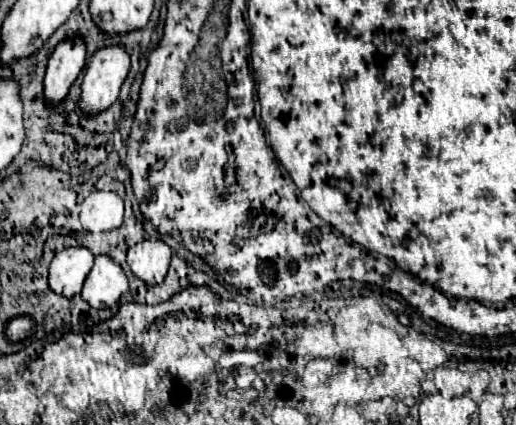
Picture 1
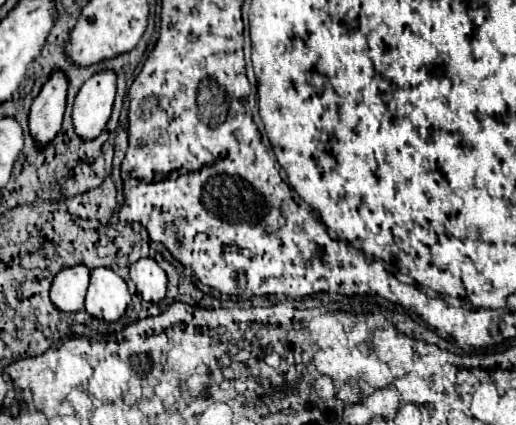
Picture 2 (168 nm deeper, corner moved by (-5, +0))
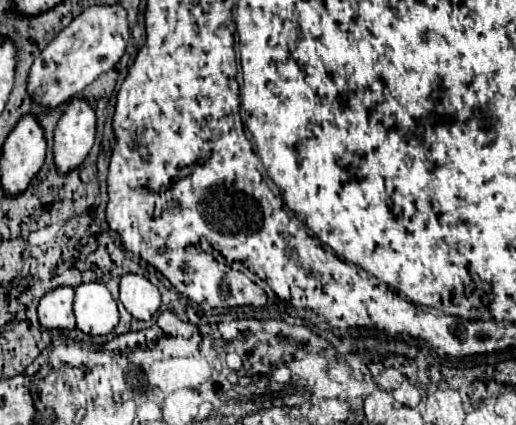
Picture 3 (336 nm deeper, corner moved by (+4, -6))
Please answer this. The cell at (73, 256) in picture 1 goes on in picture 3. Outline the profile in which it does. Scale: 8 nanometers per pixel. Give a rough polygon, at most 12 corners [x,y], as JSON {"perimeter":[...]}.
{"perimeter":[[59,286],[39,302],[45,328],[75,328],[73,288]]}

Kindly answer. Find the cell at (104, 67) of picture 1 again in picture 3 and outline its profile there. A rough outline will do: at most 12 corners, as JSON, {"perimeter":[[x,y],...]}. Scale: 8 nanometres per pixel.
{"perimeter":[[73,98],[55,130],[55,166],[79,168],[95,142],[97,116]]}

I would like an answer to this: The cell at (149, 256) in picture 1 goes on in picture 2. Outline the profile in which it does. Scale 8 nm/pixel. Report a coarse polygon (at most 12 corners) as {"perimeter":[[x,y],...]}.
{"perimeter":[[152,258],[130,266],[130,278],[146,302],[166,296],[166,274]]}

